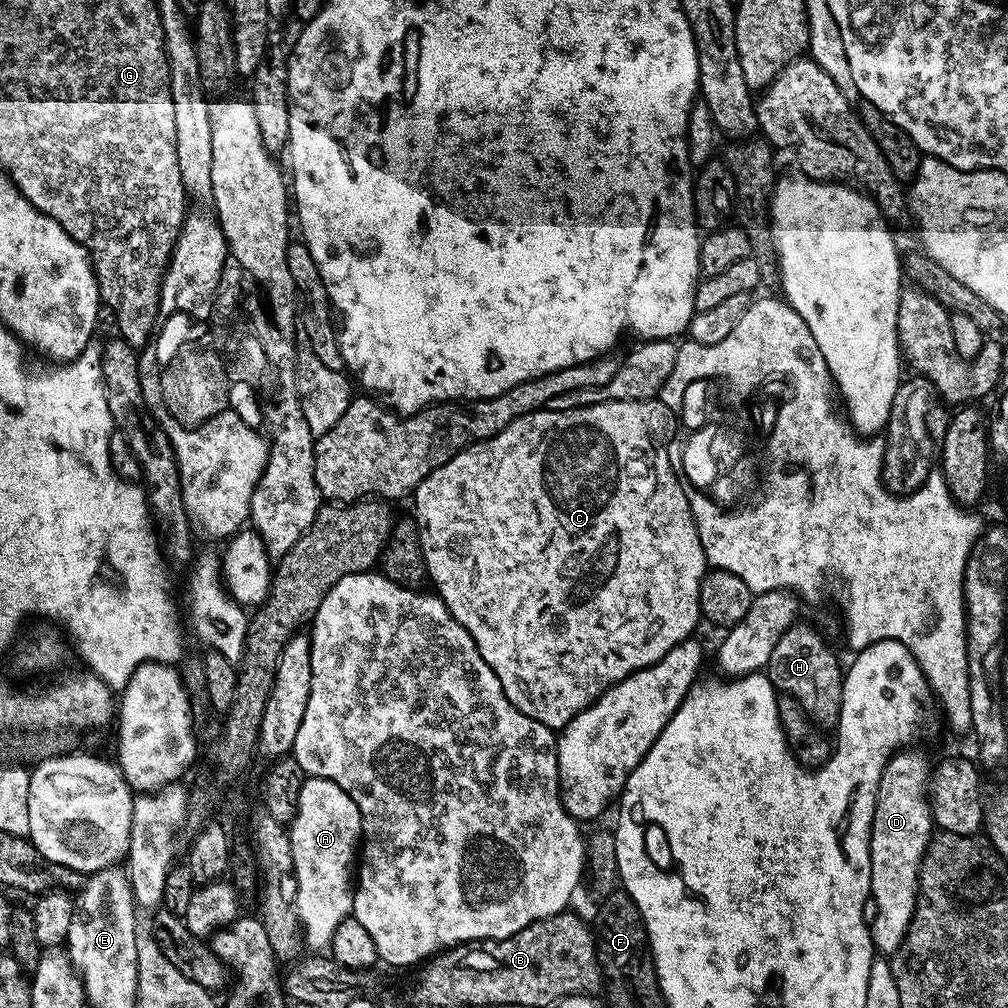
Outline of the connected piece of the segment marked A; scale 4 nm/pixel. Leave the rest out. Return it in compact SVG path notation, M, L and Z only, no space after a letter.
M310 776L303 781L297 796L296 817L286 831L292 851L292 874L296 878L296 918L300 921L303 943L327 949L334 930L352 916L354 865L362 840L360 811L342 786L321 776Z

